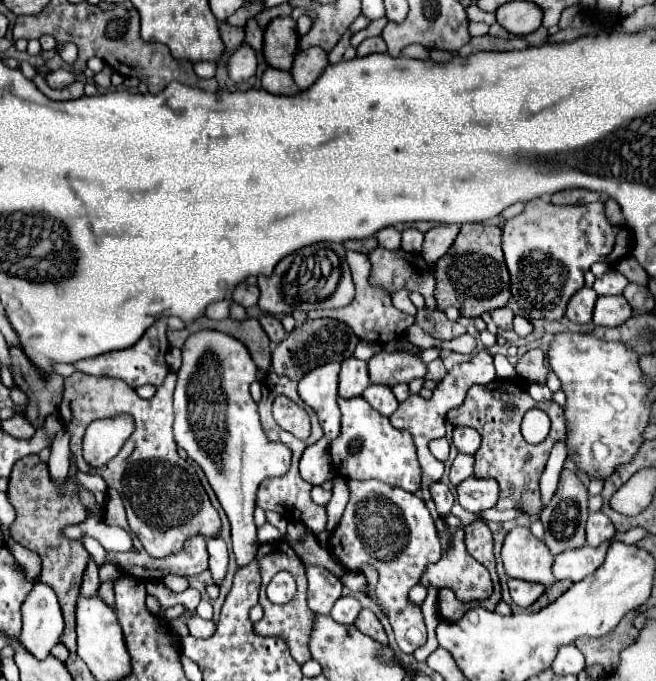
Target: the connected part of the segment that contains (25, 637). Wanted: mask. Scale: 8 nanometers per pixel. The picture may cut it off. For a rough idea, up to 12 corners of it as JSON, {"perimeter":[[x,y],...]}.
{"perimeter":[[37,581],[19,639],[45,659],[63,633],[57,595]]}

